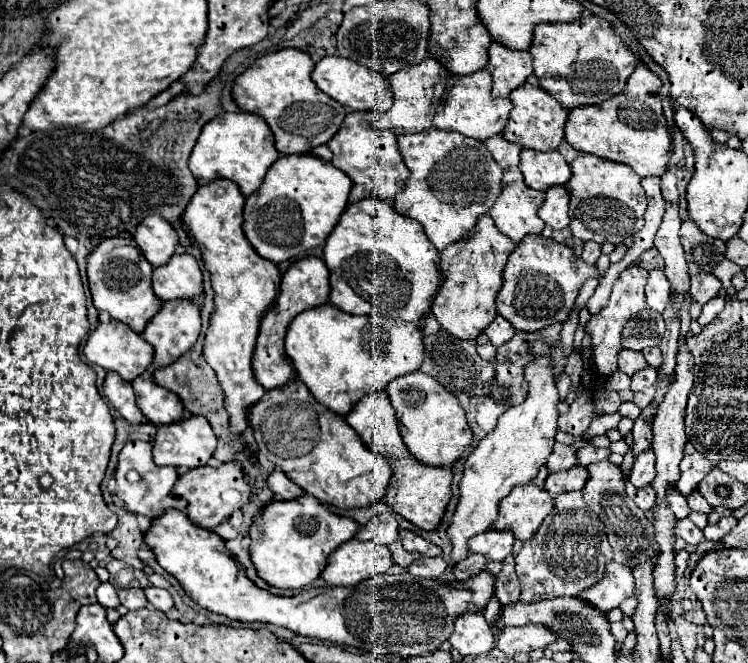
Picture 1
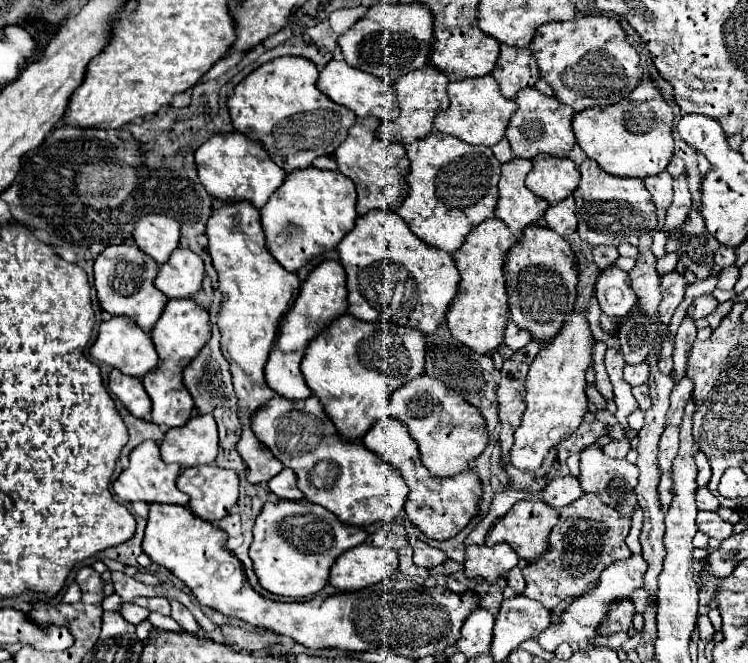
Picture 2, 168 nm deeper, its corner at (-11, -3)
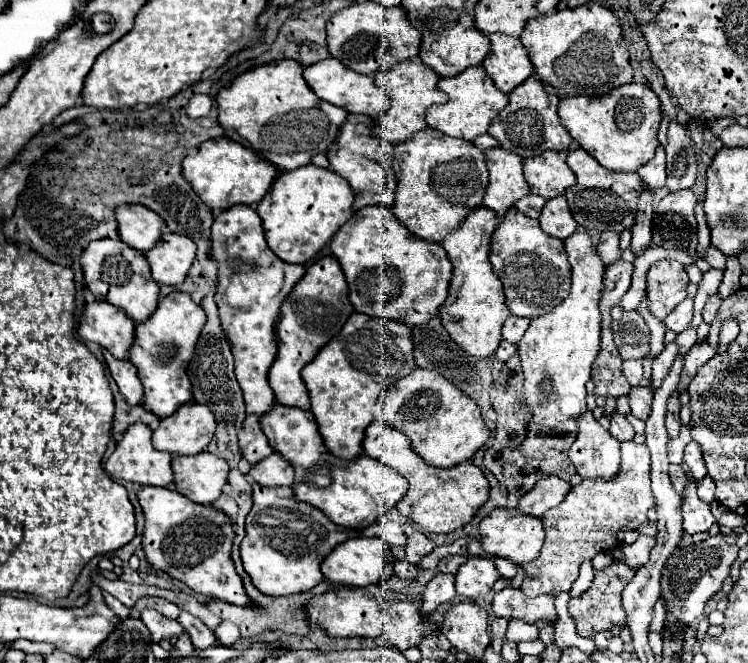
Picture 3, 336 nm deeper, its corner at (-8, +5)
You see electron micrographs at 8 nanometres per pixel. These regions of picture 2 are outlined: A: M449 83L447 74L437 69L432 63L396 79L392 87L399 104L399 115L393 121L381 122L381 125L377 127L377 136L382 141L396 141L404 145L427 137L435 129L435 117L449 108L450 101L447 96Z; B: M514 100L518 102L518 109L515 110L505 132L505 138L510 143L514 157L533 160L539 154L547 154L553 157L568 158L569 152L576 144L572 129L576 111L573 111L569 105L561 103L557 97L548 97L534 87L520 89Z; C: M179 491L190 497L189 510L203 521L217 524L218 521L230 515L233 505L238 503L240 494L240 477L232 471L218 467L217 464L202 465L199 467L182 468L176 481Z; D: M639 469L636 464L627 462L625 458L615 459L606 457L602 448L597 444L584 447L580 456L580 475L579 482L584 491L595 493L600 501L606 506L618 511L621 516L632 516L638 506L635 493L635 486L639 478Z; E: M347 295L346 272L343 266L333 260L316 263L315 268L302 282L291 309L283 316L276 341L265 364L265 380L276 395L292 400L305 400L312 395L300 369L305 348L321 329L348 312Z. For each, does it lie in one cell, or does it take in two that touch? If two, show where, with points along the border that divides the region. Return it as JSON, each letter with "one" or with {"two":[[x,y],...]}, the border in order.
{"A":"one","B":"one","C":"one","D":"one","E":"one"}

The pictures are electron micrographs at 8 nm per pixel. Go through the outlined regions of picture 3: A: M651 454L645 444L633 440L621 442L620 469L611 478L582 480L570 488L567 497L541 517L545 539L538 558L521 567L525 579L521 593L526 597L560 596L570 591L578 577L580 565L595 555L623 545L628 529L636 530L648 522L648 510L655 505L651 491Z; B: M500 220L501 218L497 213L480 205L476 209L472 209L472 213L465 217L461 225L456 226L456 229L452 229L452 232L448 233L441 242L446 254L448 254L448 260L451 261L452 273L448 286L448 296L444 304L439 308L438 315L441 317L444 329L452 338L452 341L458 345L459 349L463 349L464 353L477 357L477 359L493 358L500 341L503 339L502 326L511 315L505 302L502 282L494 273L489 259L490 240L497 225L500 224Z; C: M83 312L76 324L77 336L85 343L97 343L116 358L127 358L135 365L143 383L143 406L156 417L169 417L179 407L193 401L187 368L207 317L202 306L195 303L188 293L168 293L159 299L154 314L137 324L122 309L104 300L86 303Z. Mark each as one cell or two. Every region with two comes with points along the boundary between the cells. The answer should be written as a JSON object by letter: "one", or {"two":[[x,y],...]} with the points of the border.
{"A":"one","B":"one","C":{"two":[[135,324],[132,342],[127,350],[127,357]]}}

